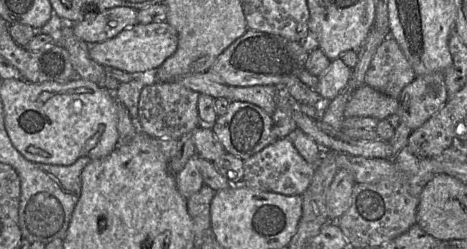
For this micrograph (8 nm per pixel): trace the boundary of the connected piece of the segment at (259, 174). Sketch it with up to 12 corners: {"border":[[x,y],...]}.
{"border":[[288,137],[244,160],[241,185],[302,196],[315,167]]}

